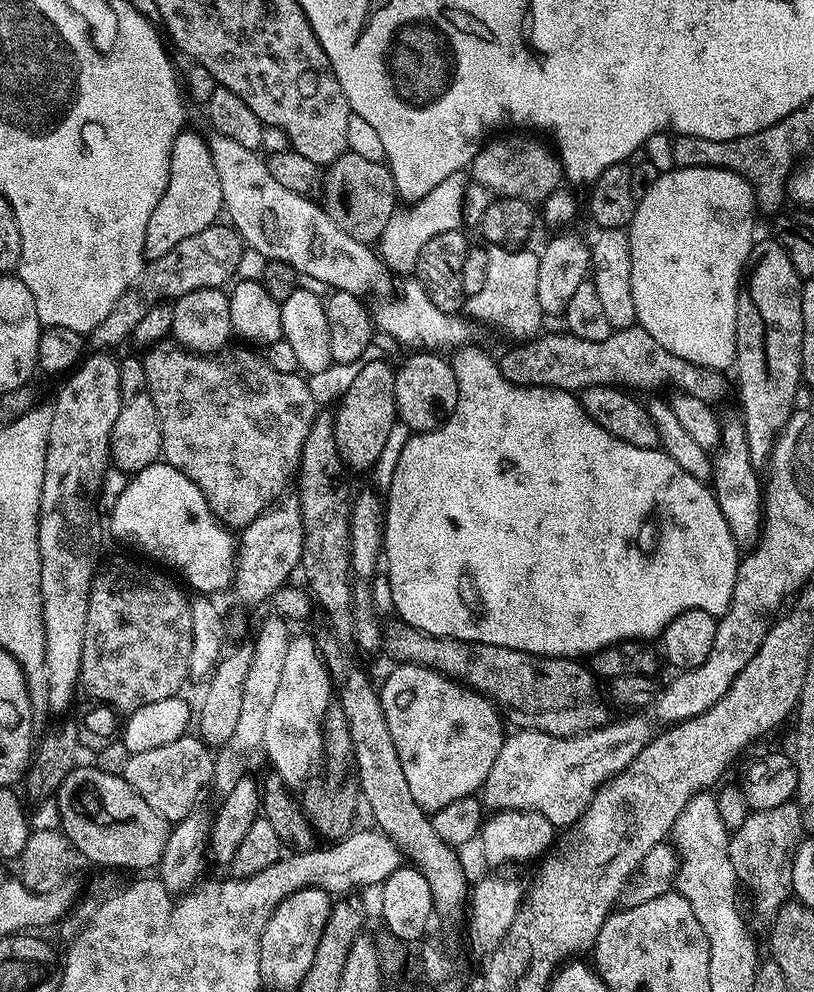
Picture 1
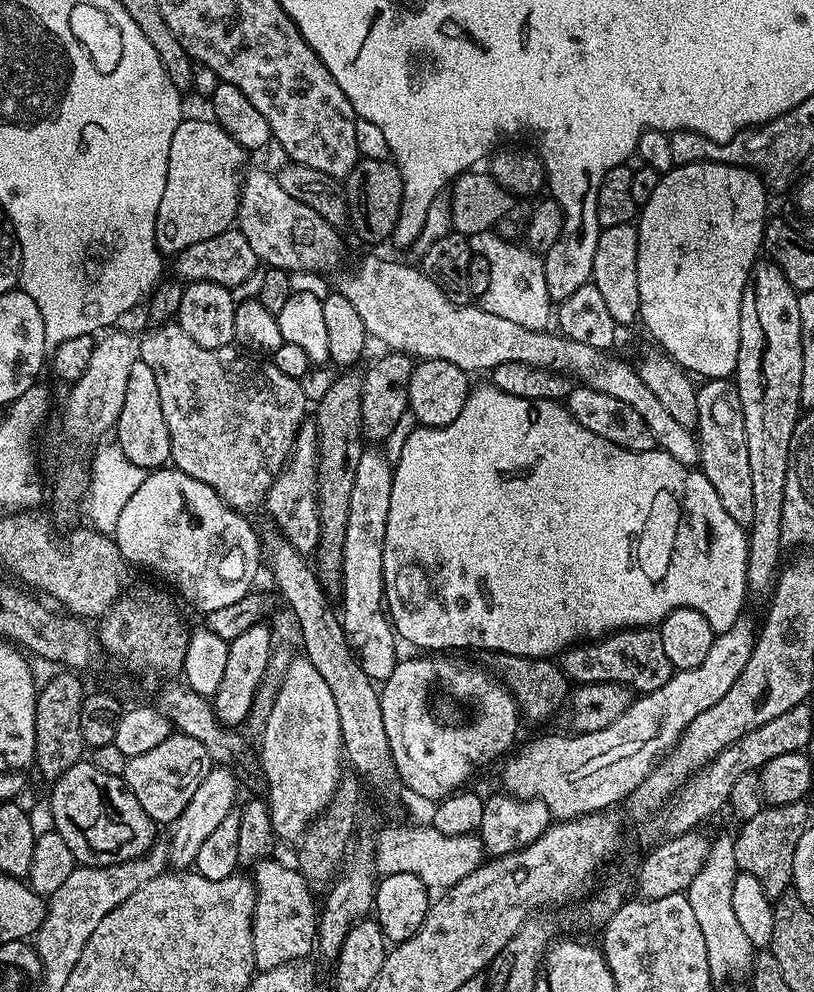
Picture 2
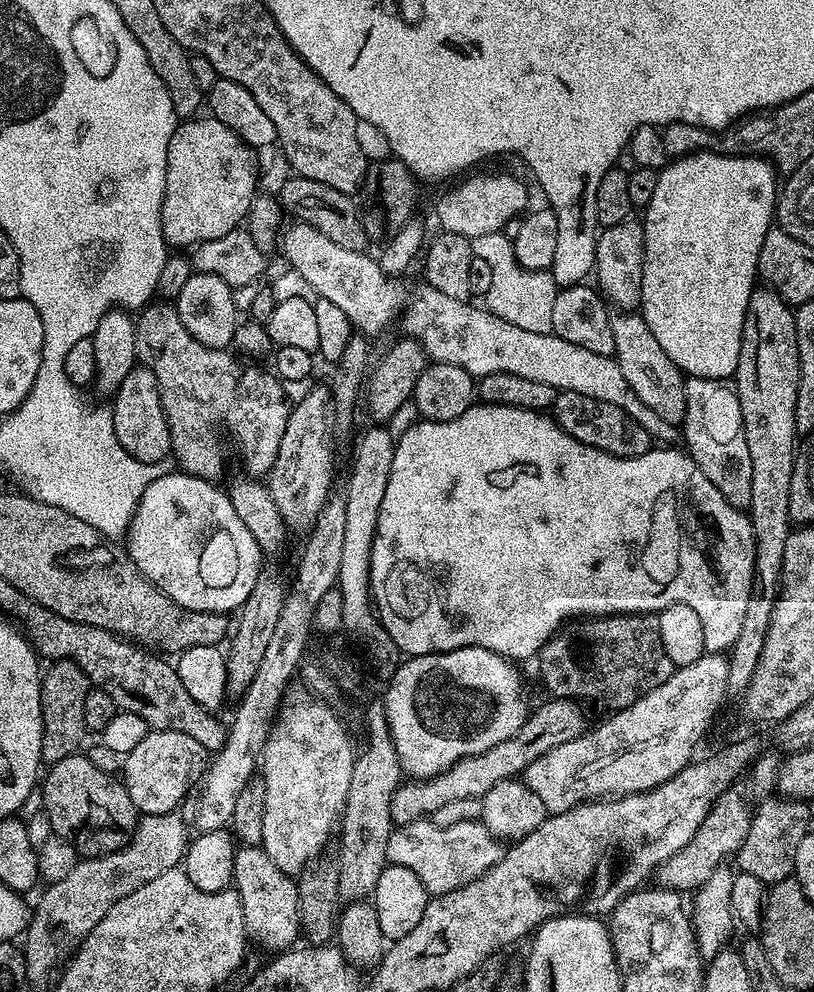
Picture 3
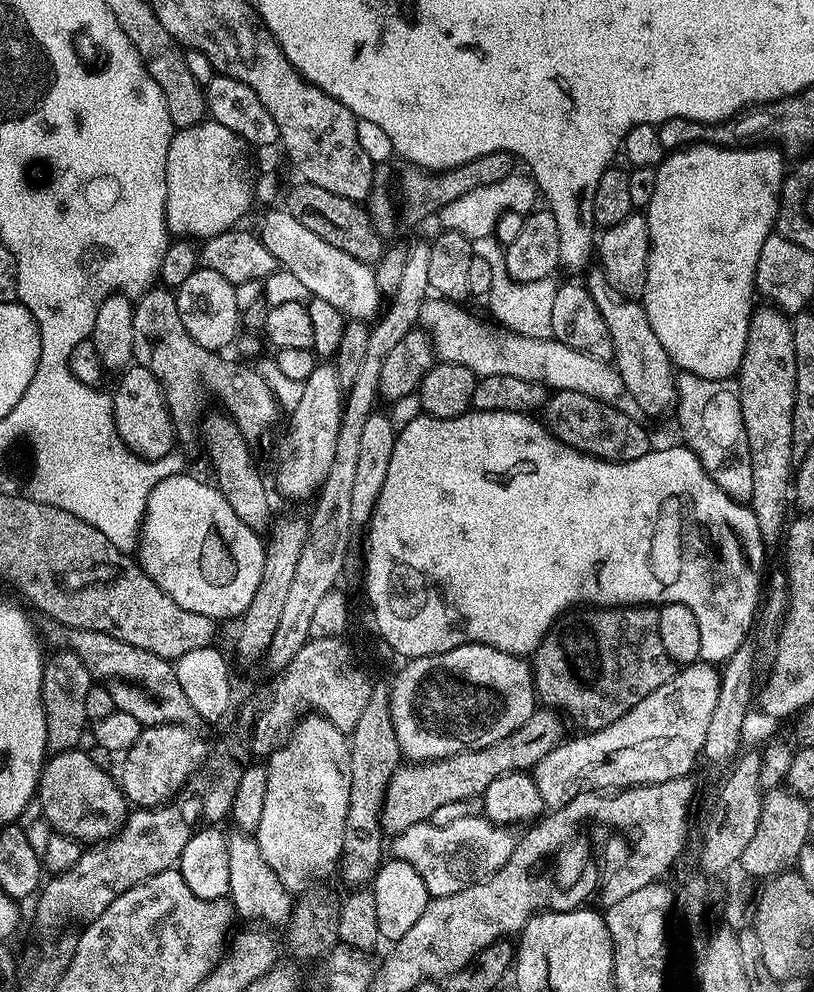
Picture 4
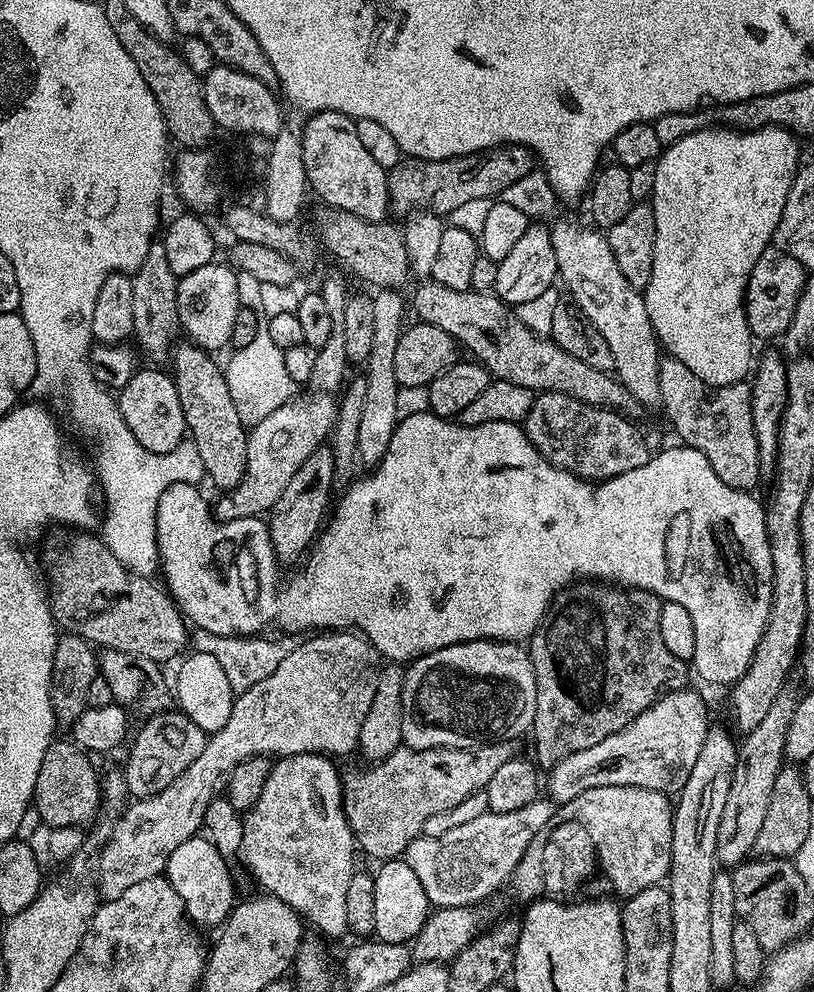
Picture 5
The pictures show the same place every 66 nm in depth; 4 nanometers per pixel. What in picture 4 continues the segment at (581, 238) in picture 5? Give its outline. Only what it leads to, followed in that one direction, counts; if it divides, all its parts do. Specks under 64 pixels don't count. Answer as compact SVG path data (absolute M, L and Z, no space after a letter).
M600 270L589 274L586 287L602 318L606 318L606 330L610 330L610 338L614 342L614 366L626 390L630 390L634 402L638 402L641 413L645 417L671 413L676 402L674 365L668 359L662 342L658 342L658 334L654 334L643 303L622 295Z

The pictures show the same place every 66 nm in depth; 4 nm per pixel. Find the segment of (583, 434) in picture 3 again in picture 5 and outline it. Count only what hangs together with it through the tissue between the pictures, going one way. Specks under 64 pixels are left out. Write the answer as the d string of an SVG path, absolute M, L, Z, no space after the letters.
M542 392L533 399L530 414L522 421L528 441L555 468L573 472L581 480L609 480L626 470L638 470L650 455L648 444L637 425L628 417L568 396L565 392Z

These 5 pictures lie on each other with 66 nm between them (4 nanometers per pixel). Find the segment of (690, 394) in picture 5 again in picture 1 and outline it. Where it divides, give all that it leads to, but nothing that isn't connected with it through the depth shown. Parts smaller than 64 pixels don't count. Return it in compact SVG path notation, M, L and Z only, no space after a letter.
M739 419L723 425L720 443L715 449L712 459L712 479L710 487L716 496L718 510L722 510L722 518L726 518L726 526L730 526L730 534L737 548L751 550L759 544L762 537L762 480L758 470L750 462L750 450L746 442L744 425Z

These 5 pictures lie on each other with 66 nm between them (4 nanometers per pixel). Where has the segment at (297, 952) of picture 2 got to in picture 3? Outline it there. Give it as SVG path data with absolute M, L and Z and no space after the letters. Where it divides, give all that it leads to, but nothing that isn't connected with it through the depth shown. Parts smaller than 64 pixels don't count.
M260 846L237 847L232 863L234 888L240 894L244 930L249 941L279 954L291 949L301 939L299 890L297 881L285 874Z

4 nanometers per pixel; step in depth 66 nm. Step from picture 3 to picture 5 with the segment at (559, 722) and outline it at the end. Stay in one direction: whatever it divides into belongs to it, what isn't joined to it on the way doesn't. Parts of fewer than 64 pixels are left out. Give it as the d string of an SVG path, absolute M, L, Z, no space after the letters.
M499 740L493 744L483 744L477 748L431 748L418 750L401 746L395 748L389 756L379 762L369 763L368 768L356 768L353 772L345 771L342 776L344 785L344 813L348 824L352 827L355 843L376 862L394 860L403 857L406 846L415 836L421 835L426 818L434 818L434 814L442 814L442 810L450 810L450 806L458 806L470 794L485 791L497 772L506 762L521 755L521 741Z

